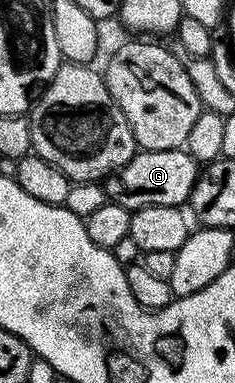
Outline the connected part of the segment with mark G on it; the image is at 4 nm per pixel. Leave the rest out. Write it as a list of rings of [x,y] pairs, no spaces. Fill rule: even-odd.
[[[138,150],[118,172],[105,177],[105,195],[110,201],[130,210],[143,206],[181,206],[186,203],[199,175],[199,161],[189,152],[175,150]]]

